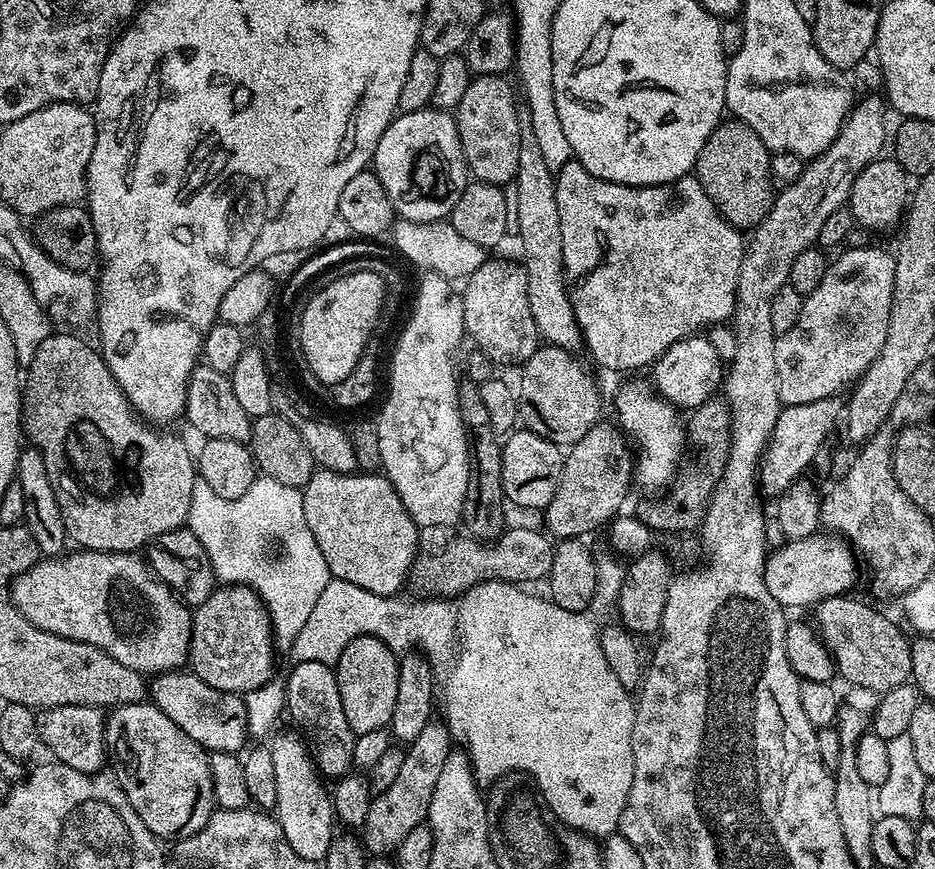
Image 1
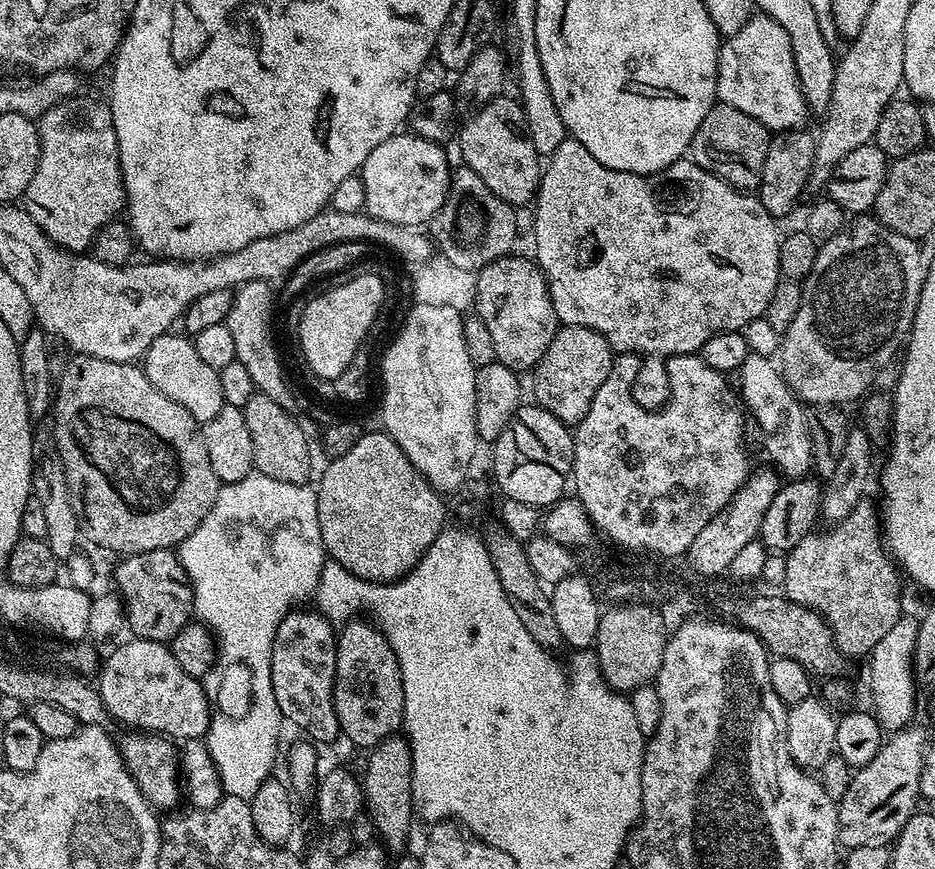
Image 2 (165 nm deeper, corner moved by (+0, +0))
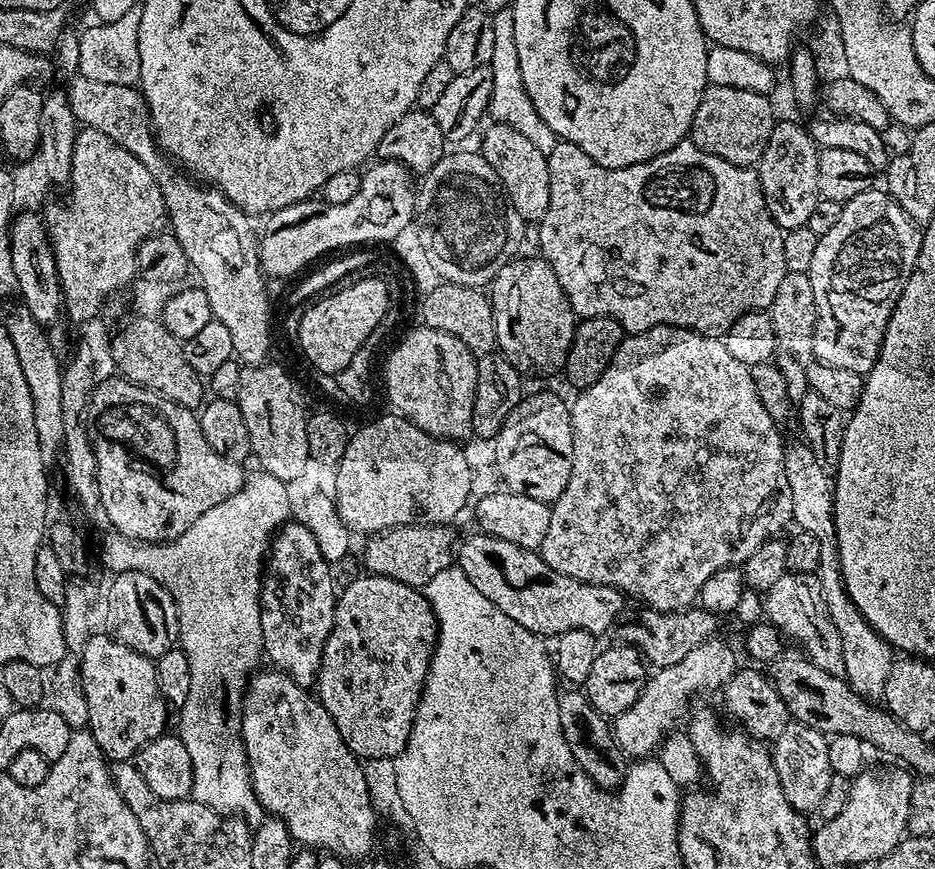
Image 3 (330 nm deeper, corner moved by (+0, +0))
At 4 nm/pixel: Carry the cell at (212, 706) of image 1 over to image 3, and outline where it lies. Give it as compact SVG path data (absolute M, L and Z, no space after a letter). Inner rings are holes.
M92 634L86 642L82 654L82 687L86 694L86 706L90 706L87 731L91 732L94 742L103 750L109 761L132 760L140 748L159 736L165 735L170 705L162 698L156 681L156 666L153 657L143 656L130 646L109 638L104 634Z

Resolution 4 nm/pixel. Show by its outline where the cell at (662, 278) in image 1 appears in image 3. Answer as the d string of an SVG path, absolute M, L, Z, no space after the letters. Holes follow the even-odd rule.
M685 138L677 142L670 150L650 158L646 162L638 162L625 168L607 168L598 166L586 150L574 146L570 142L560 140L548 155L550 166L550 206L546 206L546 214L538 221L540 228L539 255L554 270L554 278L558 278L558 286L562 286L562 294L572 307L577 318L590 316L609 316L614 318L625 333L645 332L654 326L674 326L689 328L691 332L700 332L704 336L723 337L724 333L742 318L747 312L758 312L772 307L774 294L778 294L778 285L788 273L786 258L782 255L782 238L784 232L774 222L770 210L766 206L766 198L762 194L760 176L755 167L743 168L734 166L734 162L726 162L722 158L714 158L714 154L706 154L706 150L698 150L691 139Z

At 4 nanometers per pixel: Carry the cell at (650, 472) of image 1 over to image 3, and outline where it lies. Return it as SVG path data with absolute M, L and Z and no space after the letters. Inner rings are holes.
M665 324L654 326L645 332L634 332L625 335L623 342L618 346L614 358L606 366L604 373L591 386L583 389L579 395L580 397L574 402L571 401L570 404L572 433L574 434L574 458L570 466L570 482L566 482L566 490L562 490L562 494L557 500L551 501L550 526L546 529L546 538L542 538L538 549L541 558L551 568L558 570L558 574L566 574L570 578L578 578L582 582L614 586L619 592L623 592L629 597L641 596L645 600L643 602L645 605L655 606L661 612L675 612L681 608L689 607L697 599L698 593L702 590L703 583L712 574L726 567L743 565L744 560L750 558L750 554L754 554L754 550L758 550L758 546L762 546L768 540L779 537L781 535L780 531L792 524L794 498L790 498L790 481L786 479L786 458L784 457L786 440L780 437L780 432L782 432L781 425L776 424L774 418L770 418L770 413L762 406L762 401L758 398L758 390L754 390L754 378L752 377L751 367L738 362L738 358L734 358L734 354L730 354L730 350L726 350L723 339L715 336L704 336L700 332L691 332L689 328L675 328Z

